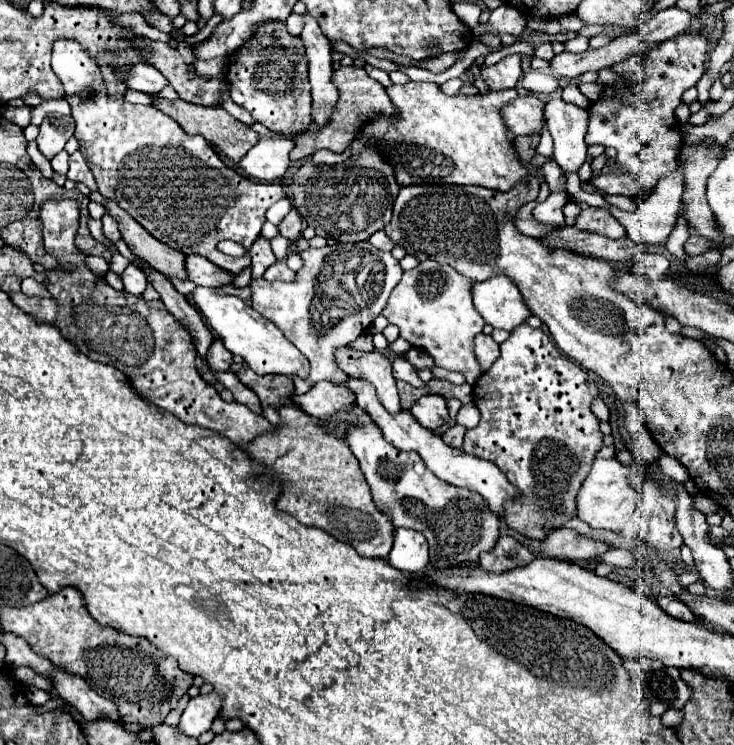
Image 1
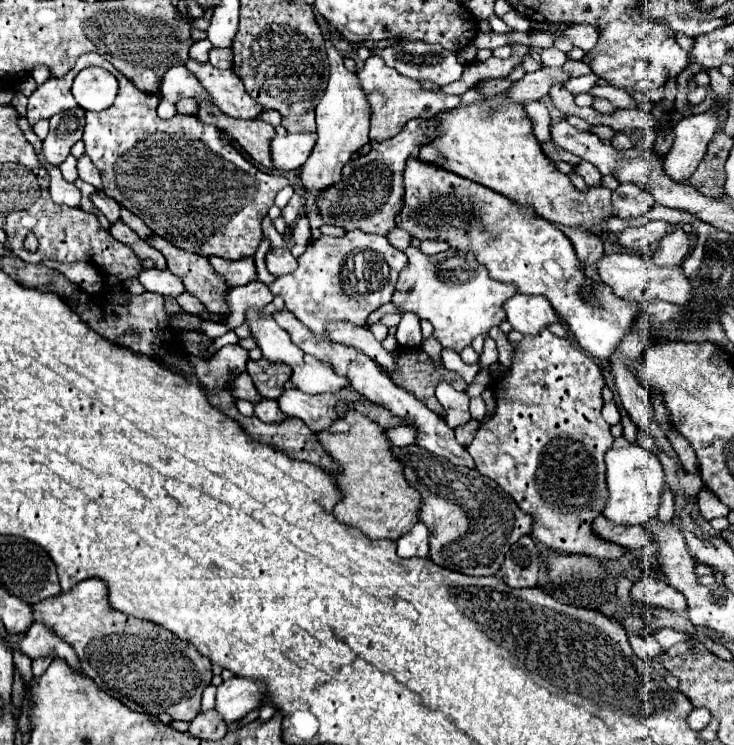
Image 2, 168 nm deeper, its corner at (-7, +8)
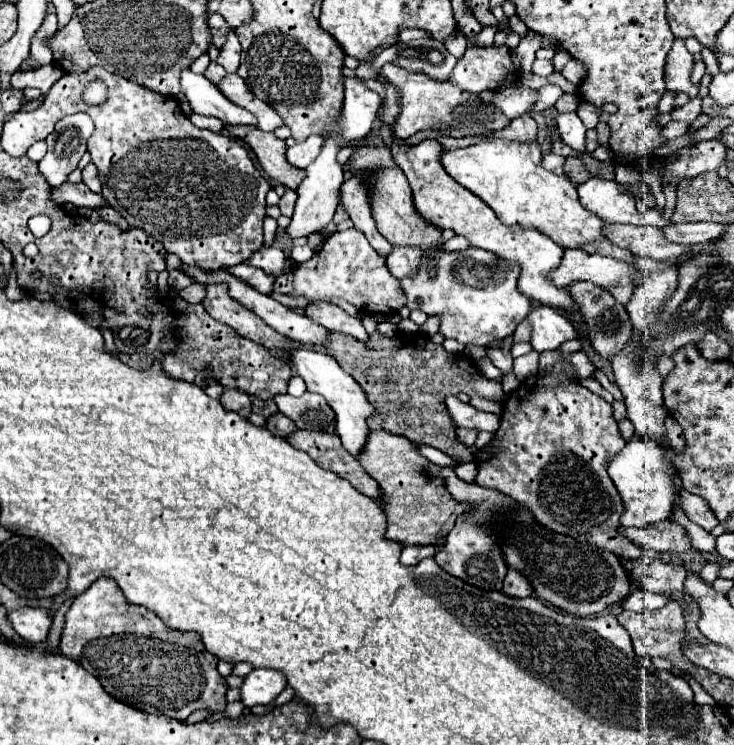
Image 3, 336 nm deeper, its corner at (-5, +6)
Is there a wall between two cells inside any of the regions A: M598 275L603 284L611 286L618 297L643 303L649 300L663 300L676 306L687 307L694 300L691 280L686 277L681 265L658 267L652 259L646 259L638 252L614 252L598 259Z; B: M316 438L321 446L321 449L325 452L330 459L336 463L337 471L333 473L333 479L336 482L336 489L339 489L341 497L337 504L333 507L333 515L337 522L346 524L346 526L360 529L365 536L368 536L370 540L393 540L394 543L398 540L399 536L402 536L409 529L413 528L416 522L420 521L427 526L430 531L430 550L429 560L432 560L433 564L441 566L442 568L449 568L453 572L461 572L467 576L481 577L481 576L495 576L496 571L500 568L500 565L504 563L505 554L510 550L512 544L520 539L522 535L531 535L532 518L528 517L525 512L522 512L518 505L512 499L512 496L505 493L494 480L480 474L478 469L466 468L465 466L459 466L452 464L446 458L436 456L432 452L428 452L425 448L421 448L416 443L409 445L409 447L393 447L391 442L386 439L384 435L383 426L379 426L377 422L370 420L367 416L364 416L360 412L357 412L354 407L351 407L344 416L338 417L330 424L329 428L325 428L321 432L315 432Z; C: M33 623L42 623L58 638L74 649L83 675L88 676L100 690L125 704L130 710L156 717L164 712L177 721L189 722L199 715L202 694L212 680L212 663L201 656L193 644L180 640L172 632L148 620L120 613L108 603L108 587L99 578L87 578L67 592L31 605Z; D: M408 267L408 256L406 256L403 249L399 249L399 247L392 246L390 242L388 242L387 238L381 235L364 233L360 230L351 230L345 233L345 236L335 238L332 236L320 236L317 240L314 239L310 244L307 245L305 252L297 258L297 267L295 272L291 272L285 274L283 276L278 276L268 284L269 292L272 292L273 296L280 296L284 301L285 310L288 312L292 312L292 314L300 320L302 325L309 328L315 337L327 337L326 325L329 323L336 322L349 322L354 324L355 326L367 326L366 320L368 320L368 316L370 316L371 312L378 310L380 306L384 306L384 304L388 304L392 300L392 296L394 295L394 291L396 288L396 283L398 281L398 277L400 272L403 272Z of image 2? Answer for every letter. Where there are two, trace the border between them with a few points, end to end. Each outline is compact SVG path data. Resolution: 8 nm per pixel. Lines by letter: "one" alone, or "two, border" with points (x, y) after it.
A: one
B: two, border (391, 445), (388, 451), (400, 465), (403, 478), (419, 496), (419, 520)
C: one
D: one

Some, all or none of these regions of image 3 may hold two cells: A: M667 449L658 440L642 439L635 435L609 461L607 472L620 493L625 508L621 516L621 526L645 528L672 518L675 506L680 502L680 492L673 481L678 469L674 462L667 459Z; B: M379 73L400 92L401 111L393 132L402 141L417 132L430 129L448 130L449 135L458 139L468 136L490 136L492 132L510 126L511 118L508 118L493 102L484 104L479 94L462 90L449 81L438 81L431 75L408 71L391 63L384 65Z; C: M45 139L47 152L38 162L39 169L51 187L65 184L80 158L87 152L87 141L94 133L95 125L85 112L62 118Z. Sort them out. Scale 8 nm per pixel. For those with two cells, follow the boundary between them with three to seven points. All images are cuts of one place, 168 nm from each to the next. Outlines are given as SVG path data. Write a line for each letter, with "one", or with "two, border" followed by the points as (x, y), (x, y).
A: one
B: one
C: one

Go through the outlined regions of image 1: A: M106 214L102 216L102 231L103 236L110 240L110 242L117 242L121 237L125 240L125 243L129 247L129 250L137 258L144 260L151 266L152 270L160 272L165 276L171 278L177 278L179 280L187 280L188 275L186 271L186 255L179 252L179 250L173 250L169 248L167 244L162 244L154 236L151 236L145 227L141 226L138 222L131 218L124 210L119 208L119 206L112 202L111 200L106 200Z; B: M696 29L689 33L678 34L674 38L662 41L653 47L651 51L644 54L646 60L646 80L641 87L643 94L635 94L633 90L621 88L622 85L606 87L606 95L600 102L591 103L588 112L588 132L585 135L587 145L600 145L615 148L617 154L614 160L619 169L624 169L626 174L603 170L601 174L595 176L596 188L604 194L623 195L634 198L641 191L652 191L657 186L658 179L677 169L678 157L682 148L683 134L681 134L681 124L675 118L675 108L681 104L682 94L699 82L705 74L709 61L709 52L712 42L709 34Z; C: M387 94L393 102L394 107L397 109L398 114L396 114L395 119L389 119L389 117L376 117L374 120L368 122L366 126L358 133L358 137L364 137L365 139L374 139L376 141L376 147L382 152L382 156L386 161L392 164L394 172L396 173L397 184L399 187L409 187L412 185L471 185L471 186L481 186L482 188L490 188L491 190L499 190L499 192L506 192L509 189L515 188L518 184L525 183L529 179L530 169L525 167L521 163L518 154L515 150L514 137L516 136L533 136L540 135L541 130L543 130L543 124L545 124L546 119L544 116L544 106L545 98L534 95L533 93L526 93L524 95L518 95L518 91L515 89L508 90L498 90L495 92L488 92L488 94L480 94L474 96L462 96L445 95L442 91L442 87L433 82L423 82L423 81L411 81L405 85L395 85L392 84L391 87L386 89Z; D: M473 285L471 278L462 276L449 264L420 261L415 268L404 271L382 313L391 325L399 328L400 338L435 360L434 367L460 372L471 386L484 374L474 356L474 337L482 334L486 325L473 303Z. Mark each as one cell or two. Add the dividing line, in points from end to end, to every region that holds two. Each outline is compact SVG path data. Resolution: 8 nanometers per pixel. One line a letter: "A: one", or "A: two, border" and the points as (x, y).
A: two, border (106, 213), (116, 221), (118, 232), (122, 236)
B: one
C: two, border (518, 95), (514, 100), (506, 103), (500, 110), (505, 126), (513, 137)
D: one

